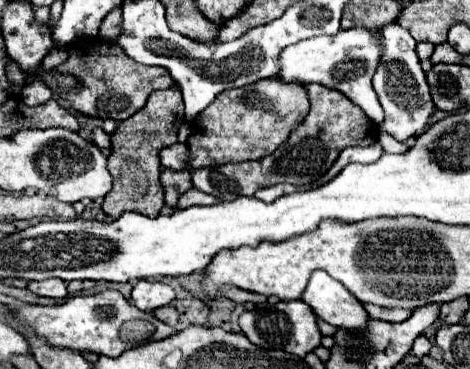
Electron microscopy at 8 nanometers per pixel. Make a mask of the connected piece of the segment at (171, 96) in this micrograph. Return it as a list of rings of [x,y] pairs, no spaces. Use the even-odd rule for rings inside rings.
[[[170,87],[166,91],[154,91],[148,99],[148,103],[138,111],[134,113],[130,119],[122,121],[116,129],[116,133],[112,135],[112,153],[108,157],[108,169],[112,173],[112,179],[114,179],[114,185],[112,185],[112,191],[104,197],[104,213],[110,215],[112,219],[118,219],[124,211],[136,211],[136,213],[142,213],[146,217],[158,217],[160,215],[160,209],[164,205],[164,189],[160,185],[160,171],[162,171],[162,165],[160,165],[160,157],[158,153],[164,149],[164,147],[170,147],[178,141],[178,129],[180,125],[184,123],[184,103],[182,103],[182,93],[178,87]]]

